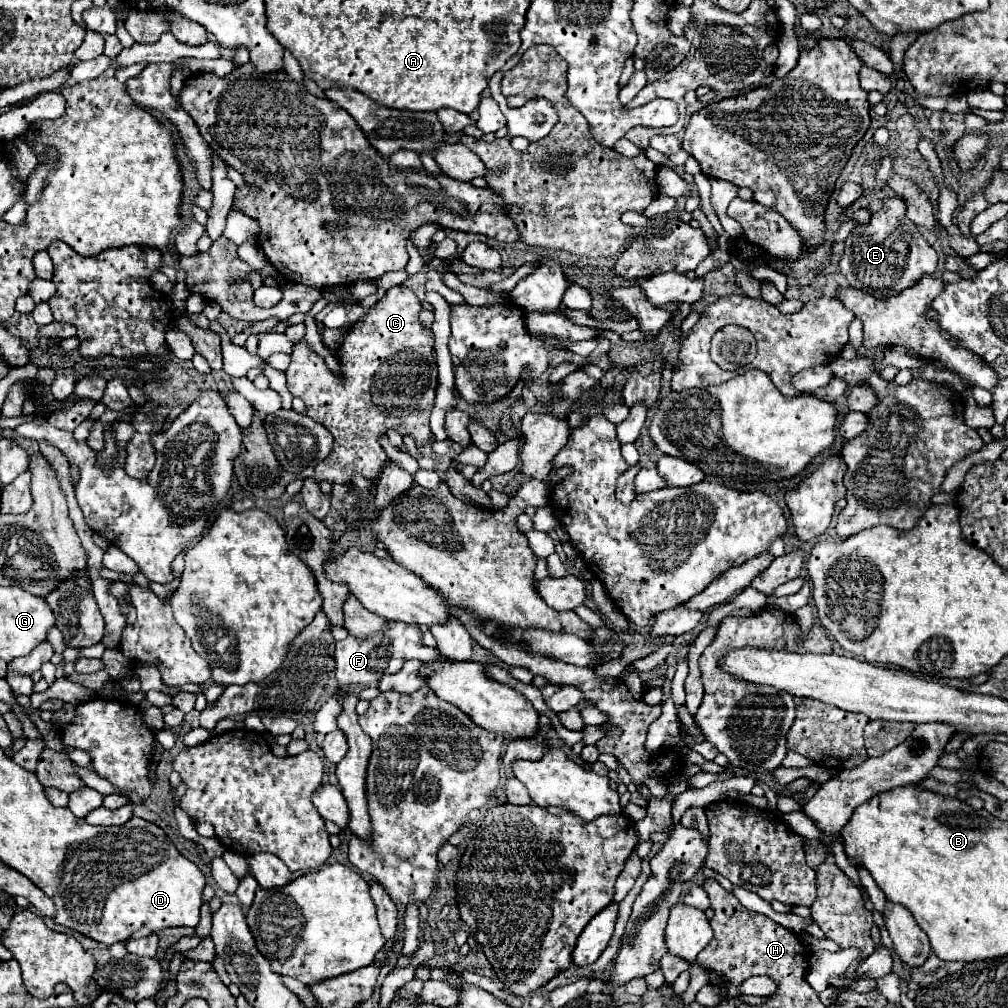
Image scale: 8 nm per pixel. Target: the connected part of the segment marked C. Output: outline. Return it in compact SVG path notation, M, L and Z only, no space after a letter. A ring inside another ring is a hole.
M390 288L386 296L370 308L364 320L346 334L338 350L344 378L334 376L304 338L294 344L292 362L286 370L288 390L302 398L308 416L326 426L334 436L332 454L316 466L318 482L350 484L354 472L374 480L388 462L386 452L378 444L378 438L384 436L388 428L394 428L402 436L412 436L418 446L430 444L432 432L428 418L434 404L434 374L438 374L438 368L434 334L420 324L420 310L422 302L410 288Z

